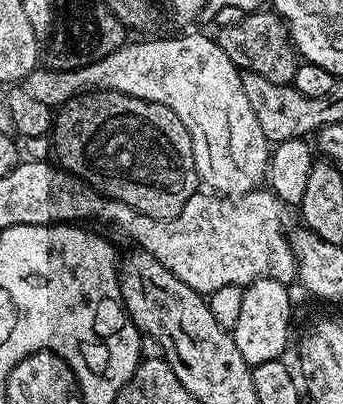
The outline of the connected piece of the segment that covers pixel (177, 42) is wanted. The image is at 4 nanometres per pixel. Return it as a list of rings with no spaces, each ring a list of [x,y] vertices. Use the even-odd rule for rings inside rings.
[[[212,35],[173,36],[170,40],[141,40],[138,44],[126,42],[107,54],[107,58],[99,58],[99,62],[91,62],[75,70],[38,66],[30,76],[25,77],[23,87],[27,94],[31,94],[31,98],[38,99],[54,110],[71,98],[82,96],[84,92],[122,92],[167,106],[180,118],[183,126],[187,126],[187,134],[191,134],[193,161],[198,177],[204,183],[206,180],[214,193],[226,198],[240,198],[262,187],[269,171],[271,155],[271,142],[263,134],[259,118],[255,118],[247,90],[243,90],[242,75],[242,69],[223,52]]]

